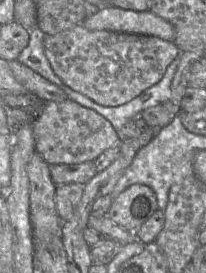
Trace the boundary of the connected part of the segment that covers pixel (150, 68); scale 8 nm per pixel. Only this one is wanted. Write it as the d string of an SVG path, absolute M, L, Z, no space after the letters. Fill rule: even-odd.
M83 24L55 35L46 35L43 40L44 53L55 74L72 90L79 92L103 106L120 106L144 90L158 83L168 65L175 60L180 50L173 41L156 36L118 33L106 30L91 31Z

